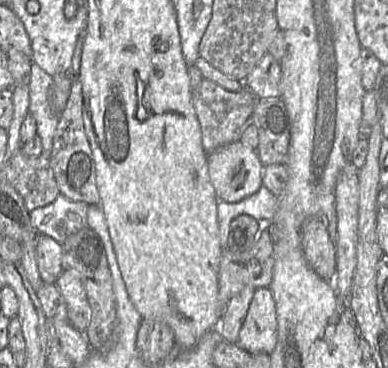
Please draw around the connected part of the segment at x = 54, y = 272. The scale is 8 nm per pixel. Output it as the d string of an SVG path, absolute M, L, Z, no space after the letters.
M38 234L36 260L40 277L44 283L54 284L64 270L62 264L62 244L53 238Z

